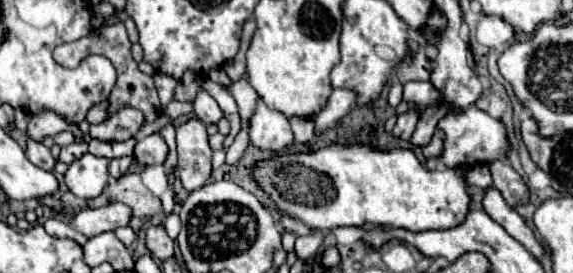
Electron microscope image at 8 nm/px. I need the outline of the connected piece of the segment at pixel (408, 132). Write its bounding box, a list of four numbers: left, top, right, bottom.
[392,105,418,139]

